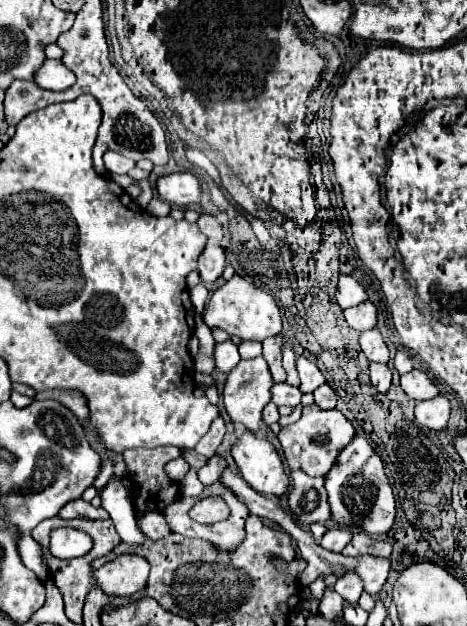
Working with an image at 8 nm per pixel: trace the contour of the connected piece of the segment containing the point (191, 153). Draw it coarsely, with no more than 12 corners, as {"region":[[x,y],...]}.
{"region":[[187,148],[187,160],[221,182],[215,164],[197,148]]}

